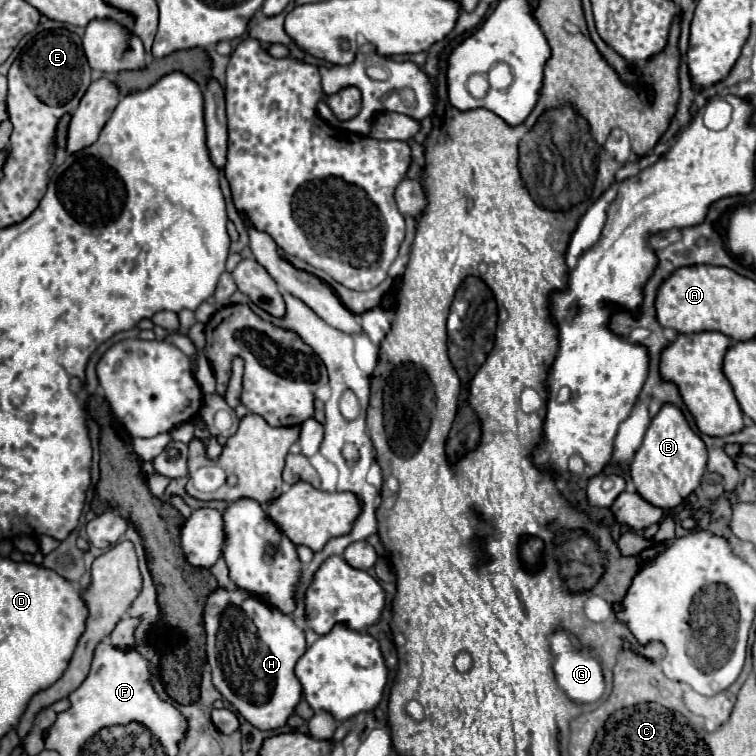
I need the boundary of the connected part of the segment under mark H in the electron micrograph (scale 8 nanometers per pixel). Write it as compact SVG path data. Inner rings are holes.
M216 587L206 599L206 653L212 667L212 683L234 709L258 729L278 729L292 715L302 697L302 685L294 675L294 665L306 651L304 629L292 617L278 613L260 597L244 589L230 591Z

